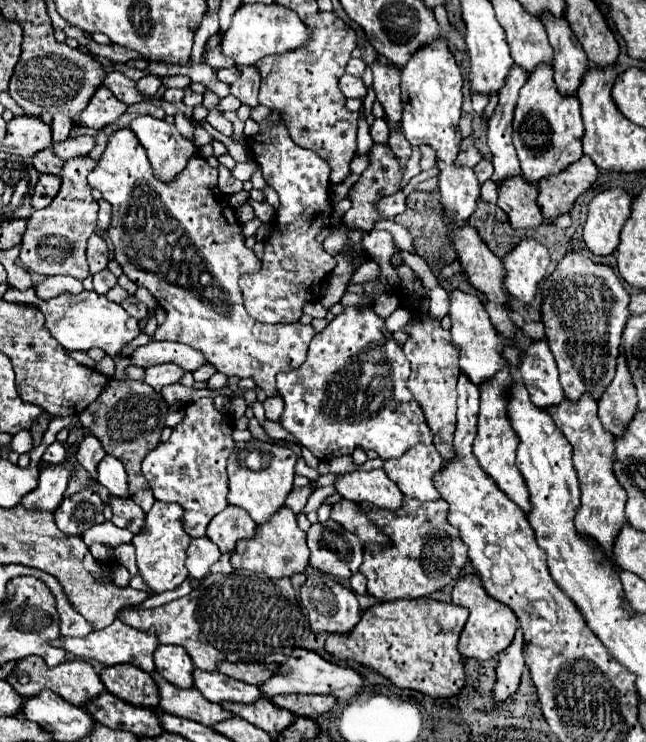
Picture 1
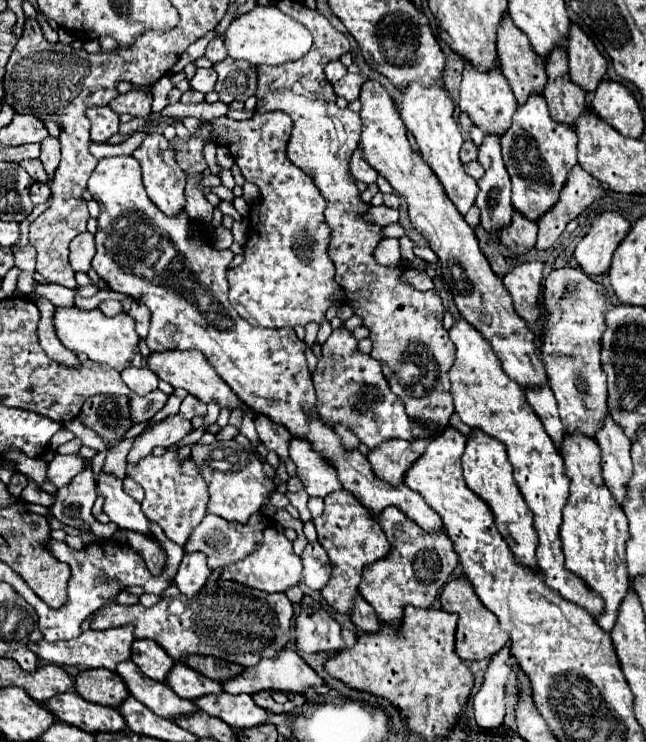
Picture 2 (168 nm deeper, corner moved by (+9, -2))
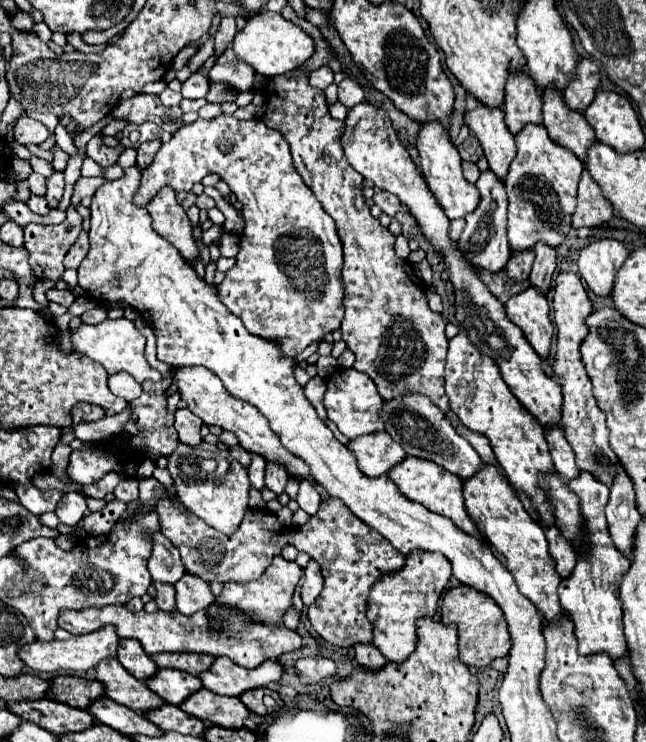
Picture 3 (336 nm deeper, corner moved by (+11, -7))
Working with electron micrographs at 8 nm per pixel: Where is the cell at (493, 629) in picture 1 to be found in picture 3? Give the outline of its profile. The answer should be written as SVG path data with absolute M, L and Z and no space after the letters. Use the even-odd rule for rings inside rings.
M458 585L444 593L440 619L444 625L450 623L458 625L460 661L470 667L486 667L492 659L506 657L510 651L510 633L508 633L508 625L504 623L504 613L500 611L500 607L496 607L496 603L488 595L468 585Z

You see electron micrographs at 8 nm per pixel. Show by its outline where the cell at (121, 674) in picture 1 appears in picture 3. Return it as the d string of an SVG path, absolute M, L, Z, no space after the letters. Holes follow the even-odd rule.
M56 677L50 685L46 697L66 703L76 709L88 709L94 701L106 695L104 683L98 679L84 679L84 677Z

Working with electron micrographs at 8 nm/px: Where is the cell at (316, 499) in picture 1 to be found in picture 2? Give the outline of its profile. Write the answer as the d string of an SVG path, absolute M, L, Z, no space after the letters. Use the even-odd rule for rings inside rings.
M270 526L264 530L262 546L256 552L252 552L250 556L246 556L242 562L236 562L236 564L224 568L222 578L272 594L272 592L286 592L288 588L300 584L300 574L302 574L302 562L294 554L292 542L284 536L280 526Z

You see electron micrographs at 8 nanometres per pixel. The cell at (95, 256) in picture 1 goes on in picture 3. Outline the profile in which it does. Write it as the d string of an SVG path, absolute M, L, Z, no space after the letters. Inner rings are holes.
M82 231L78 241L70 247L70 251L66 253L66 259L64 259L64 267L68 269L78 269L80 263L84 261L84 257L88 255L88 249L90 249L90 243L88 243L88 233Z

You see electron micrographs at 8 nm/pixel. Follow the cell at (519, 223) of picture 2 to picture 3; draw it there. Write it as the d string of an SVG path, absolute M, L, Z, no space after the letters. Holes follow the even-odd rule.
M526 249L526 251L514 251L510 255L510 261L506 263L506 273L516 279L516 281L524 281L528 279L530 271L532 271L532 261L534 261L534 251Z

